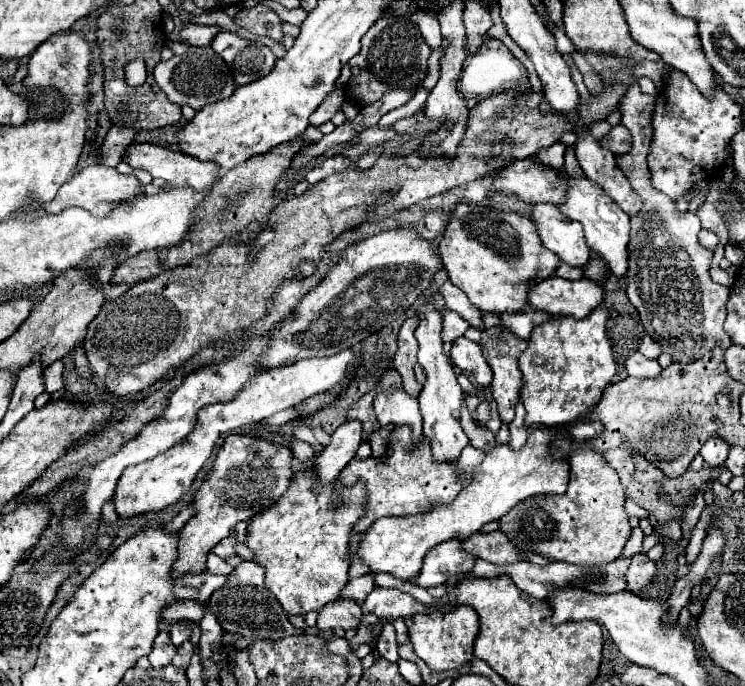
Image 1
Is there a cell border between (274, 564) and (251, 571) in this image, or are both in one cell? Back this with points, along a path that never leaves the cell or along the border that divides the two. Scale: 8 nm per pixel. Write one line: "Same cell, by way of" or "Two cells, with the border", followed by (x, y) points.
Two cells, with the border (255, 560), (265, 569), (266, 587), (274, 594), (274, 597), (278, 599), (280, 605), (282, 605), (284, 611), (287, 613), (288, 616)

